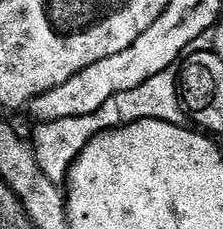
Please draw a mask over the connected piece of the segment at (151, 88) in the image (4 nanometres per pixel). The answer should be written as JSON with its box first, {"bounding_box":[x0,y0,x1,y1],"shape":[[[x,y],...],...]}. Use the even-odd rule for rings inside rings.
{"bounding_box":[29,68,183,185],"shape":[[[176,68],[159,71],[159,75],[151,75],[151,79],[139,83],[139,87],[131,91],[123,91],[119,99],[112,97],[90,115],[40,122],[35,125],[32,135],[29,135],[29,141],[35,161],[42,168],[43,175],[56,185],[61,185],[68,180],[71,166],[91,138],[116,128],[119,122],[130,125],[136,121],[166,121],[172,125],[182,124],[183,106],[179,96],[179,73]]]}

